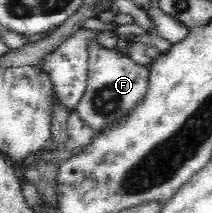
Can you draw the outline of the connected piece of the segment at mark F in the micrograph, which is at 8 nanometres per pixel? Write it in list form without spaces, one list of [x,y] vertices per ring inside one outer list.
[[[98,44],[90,46],[90,60],[88,60],[88,71],[90,75],[87,77],[87,88],[81,97],[80,103],[75,107],[74,112],[82,118],[85,124],[90,125],[96,132],[105,131],[108,127],[115,125],[117,120],[122,120],[124,116],[128,116],[132,109],[144,100],[149,84],[149,70],[147,66],[140,66],[135,61],[131,61],[127,56],[120,53],[116,48],[108,50],[108,48],[99,48]]]

